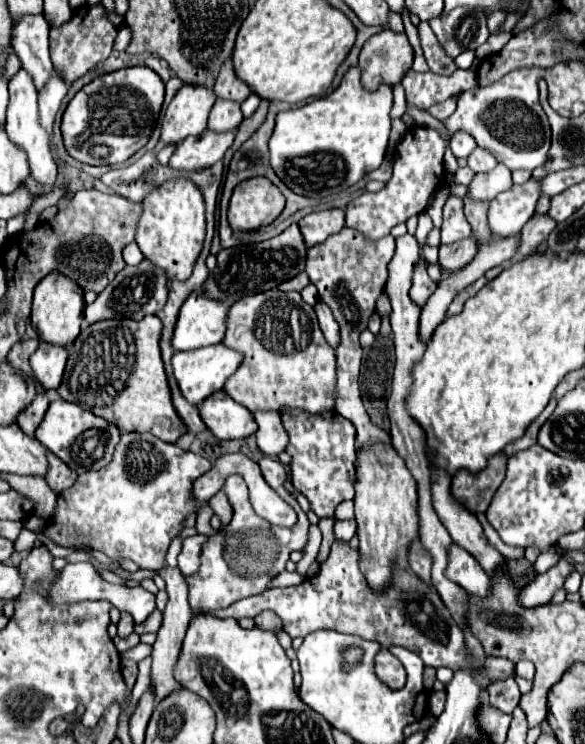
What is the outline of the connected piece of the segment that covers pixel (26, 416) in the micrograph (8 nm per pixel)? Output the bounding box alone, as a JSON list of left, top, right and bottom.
[17,394,49,438]

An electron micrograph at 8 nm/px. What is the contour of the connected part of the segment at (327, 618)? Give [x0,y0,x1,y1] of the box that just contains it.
[211,546,467,670]

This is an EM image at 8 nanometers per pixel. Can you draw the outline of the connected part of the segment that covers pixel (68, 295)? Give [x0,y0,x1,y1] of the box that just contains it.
[31,272,83,344]

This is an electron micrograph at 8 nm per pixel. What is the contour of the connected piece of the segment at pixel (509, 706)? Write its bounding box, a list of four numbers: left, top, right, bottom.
[487,678,521,714]

